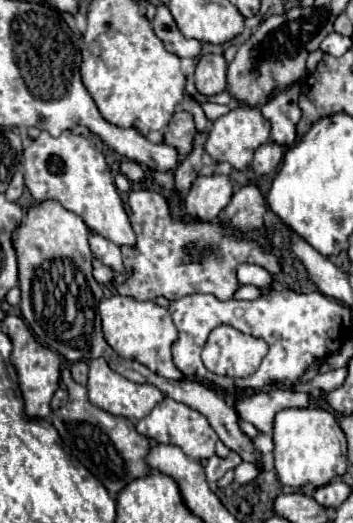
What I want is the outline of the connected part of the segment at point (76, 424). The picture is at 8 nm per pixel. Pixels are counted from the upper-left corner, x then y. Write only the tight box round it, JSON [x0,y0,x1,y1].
[52,371,152,497]

